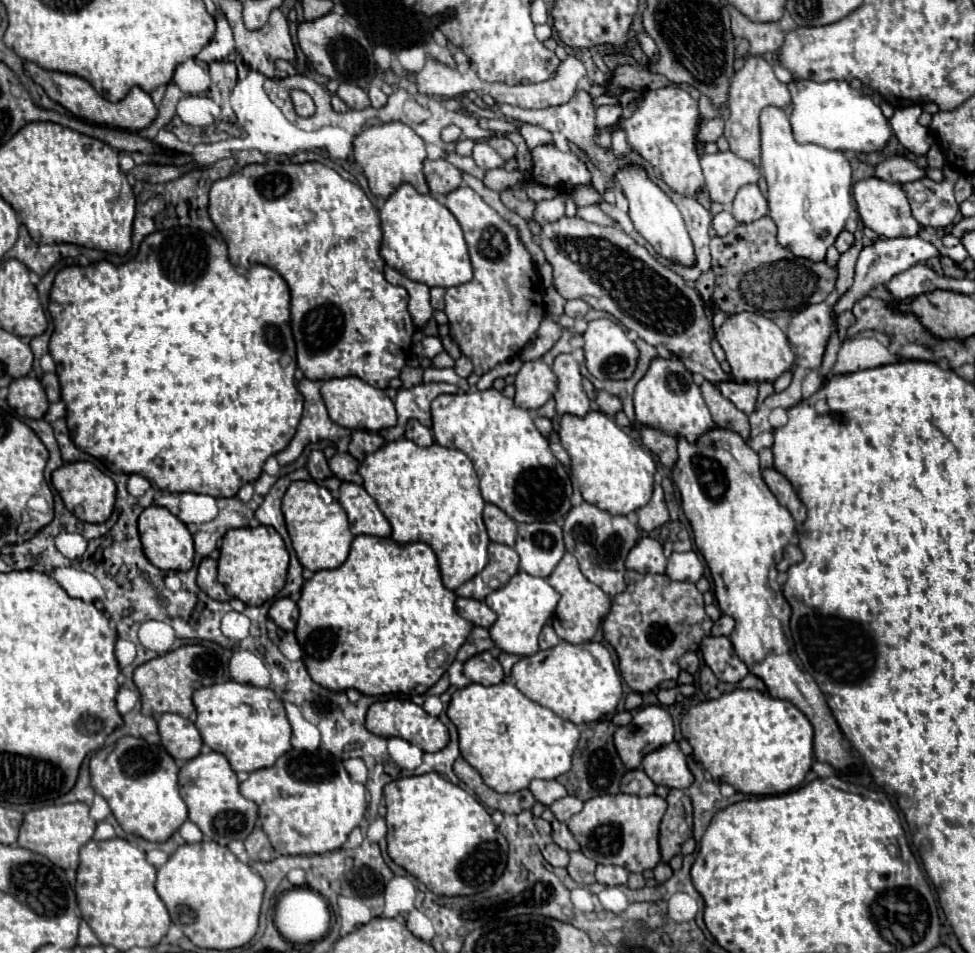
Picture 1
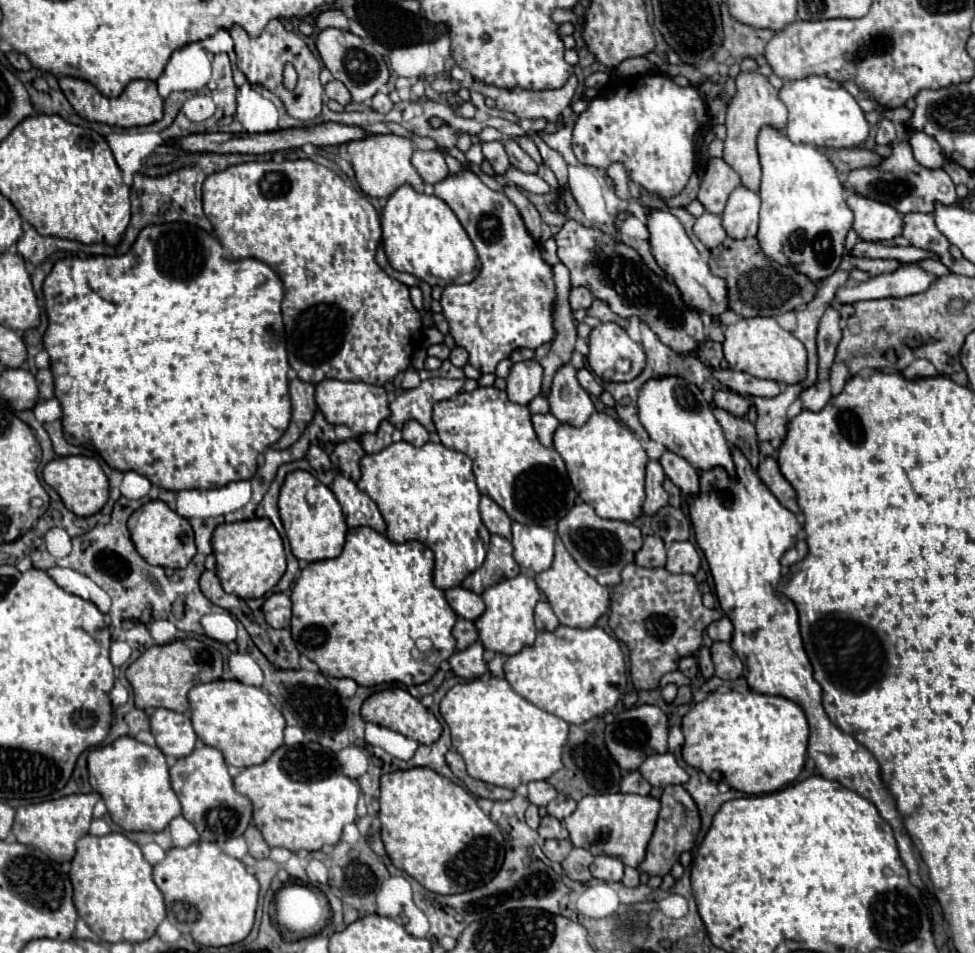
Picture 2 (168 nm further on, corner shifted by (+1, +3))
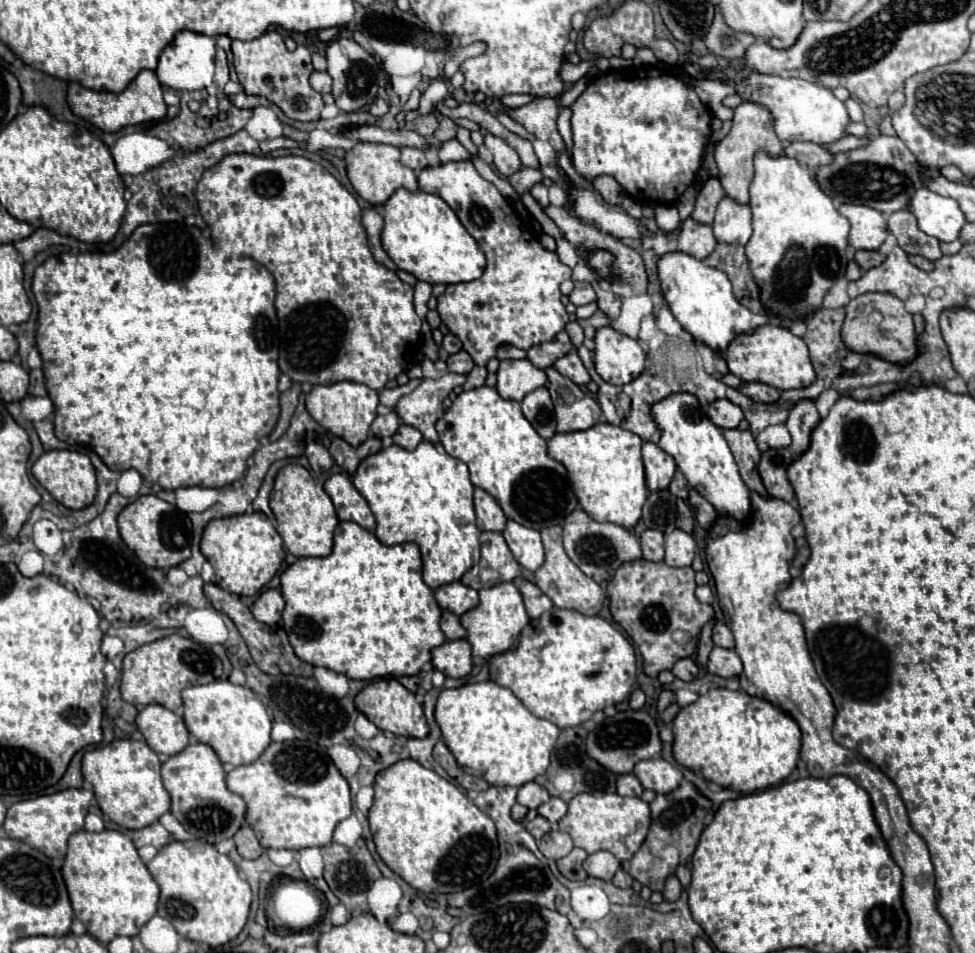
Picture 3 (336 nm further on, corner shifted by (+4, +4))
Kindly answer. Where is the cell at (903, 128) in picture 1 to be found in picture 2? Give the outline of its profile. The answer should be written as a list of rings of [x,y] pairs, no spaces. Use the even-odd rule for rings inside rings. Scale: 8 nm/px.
[[[907,129],[907,141],[913,149],[913,155],[915,159],[925,165],[925,167],[941,167],[945,157],[943,157],[943,151],[941,147],[937,145],[937,141],[933,141],[933,137],[929,137],[927,133],[921,133],[921,131],[913,131],[913,129]]]

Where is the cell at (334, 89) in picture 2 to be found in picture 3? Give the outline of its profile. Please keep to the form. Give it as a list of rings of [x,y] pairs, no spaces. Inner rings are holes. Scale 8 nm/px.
[[[312,72],[312,76],[310,76],[310,86],[316,90],[316,92],[320,92],[320,94],[326,94],[326,92],[330,92],[332,90],[332,78],[328,76],[328,72]]]

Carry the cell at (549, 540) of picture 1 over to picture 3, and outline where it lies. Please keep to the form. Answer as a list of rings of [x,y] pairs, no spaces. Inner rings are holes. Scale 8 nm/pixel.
[[[508,520],[502,534],[504,534],[508,548],[512,550],[516,562],[522,568],[528,568],[534,572],[536,568],[542,566],[544,546],[542,546],[542,538],[540,538],[538,530],[532,530],[514,520]]]

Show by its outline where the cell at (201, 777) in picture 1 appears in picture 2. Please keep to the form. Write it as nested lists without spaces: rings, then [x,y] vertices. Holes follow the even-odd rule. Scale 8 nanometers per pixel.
[[[207,745],[201,749],[195,749],[187,757],[181,757],[169,769],[173,791],[177,793],[181,807],[183,807],[183,817],[179,815],[169,823],[175,847],[187,847],[187,845],[195,843],[199,839],[199,835],[205,841],[215,841],[215,843],[223,845],[223,841],[245,833],[247,825],[251,823],[253,805],[245,795],[235,791],[233,779],[241,771],[243,771],[241,767],[227,765],[223,761],[223,753],[219,749],[213,749]]]

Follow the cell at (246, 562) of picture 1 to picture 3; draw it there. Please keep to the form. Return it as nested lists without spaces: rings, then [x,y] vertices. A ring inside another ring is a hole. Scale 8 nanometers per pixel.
[[[254,512],[210,520],[204,528],[200,550],[212,564],[216,572],[216,584],[222,590],[238,596],[254,596],[280,570],[282,546],[282,538],[274,524],[262,512]]]

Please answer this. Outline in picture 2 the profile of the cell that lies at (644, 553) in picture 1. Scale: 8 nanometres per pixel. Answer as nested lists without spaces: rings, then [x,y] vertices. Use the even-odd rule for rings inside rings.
[[[649,535],[643,547],[635,553],[635,563],[641,567],[663,567],[665,565],[665,545],[661,537]]]

